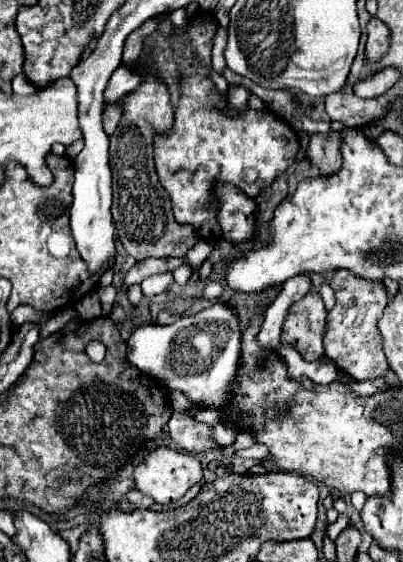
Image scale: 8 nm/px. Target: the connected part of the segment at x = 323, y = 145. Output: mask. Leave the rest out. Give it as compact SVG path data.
M329 132L329 134L313 134L307 150L307 158L319 166L319 172L323 176L329 176L331 172L339 172L339 160L341 160L341 132Z

